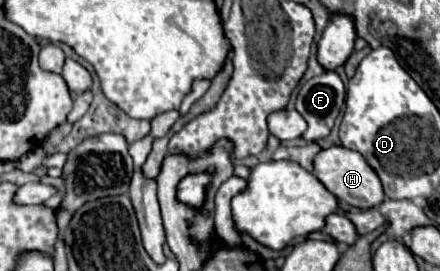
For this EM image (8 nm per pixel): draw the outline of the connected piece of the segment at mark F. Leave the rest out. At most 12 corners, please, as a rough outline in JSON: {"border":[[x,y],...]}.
{"border":[[327,70],[297,94],[307,122],[303,138],[329,136],[343,104],[345,84]]}

